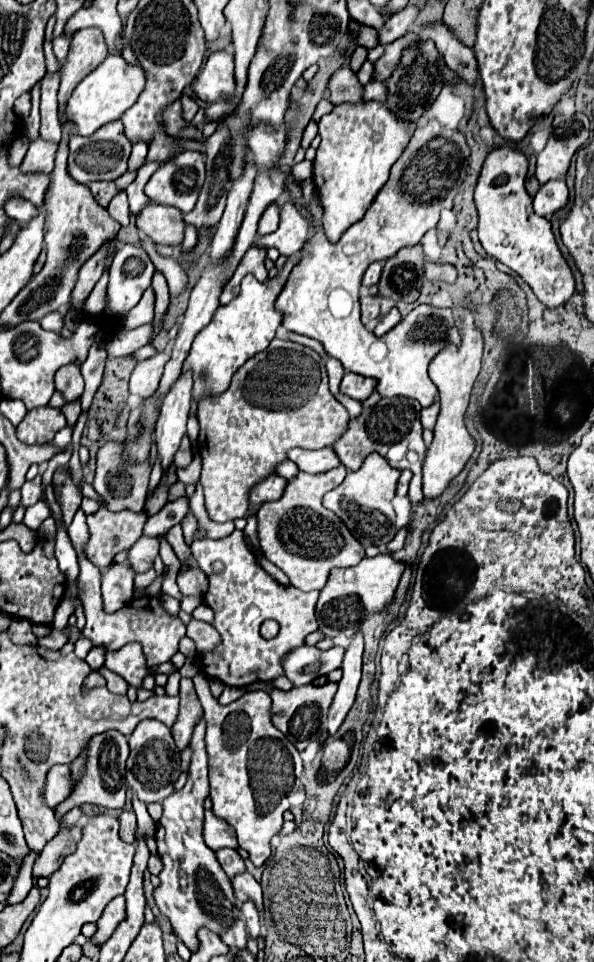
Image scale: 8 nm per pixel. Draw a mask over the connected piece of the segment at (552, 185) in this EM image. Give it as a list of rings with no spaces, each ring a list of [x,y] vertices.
[[[550,180],[534,196],[534,212],[538,216],[552,216],[556,210],[560,210],[568,202],[568,188],[564,180]]]

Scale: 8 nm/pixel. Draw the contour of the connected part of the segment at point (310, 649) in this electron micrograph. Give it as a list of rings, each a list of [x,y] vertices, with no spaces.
[[[302,646],[302,648],[290,650],[282,658],[282,668],[286,678],[294,686],[304,686],[304,684],[310,684],[316,676],[324,676],[340,668],[342,656],[344,656],[344,648],[338,648],[338,646],[326,652],[318,650],[316,646]]]

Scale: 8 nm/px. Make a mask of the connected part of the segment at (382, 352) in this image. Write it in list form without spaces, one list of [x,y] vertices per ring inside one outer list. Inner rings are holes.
[[[434,118],[428,120],[426,126],[416,128],[410,144],[392,166],[390,180],[372,202],[372,208],[368,208],[366,216],[358,224],[346,230],[338,244],[330,244],[322,232],[322,208],[318,204],[318,194],[314,192],[312,204],[304,208],[300,206],[300,184],[292,178],[286,182],[286,192],[294,196],[302,216],[312,216],[314,226],[310,230],[312,236],[302,250],[300,264],[292,270],[286,288],[276,300],[276,308],[284,314],[284,328],[318,340],[332,358],[342,362],[344,370],[376,378],[376,392],[382,398],[406,396],[418,400],[422,406],[432,404],[438,390],[428,378],[428,364],[446,344],[458,344],[456,318],[448,308],[422,304],[414,308],[394,330],[376,338],[360,322],[358,286],[362,282],[362,272],[372,262],[386,260],[404,246],[416,246],[428,230],[436,228],[442,208],[452,208],[452,200],[462,186],[460,166],[468,162],[468,156],[470,150],[464,134],[458,130],[448,130]]]

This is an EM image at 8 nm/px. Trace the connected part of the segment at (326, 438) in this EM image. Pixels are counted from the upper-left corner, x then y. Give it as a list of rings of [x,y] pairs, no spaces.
[[[274,340],[258,356],[252,356],[244,366],[238,368],[230,388],[216,396],[202,396],[198,400],[198,422],[200,422],[200,456],[202,456],[202,476],[204,500],[208,518],[214,522],[228,522],[246,516],[248,512],[248,492],[250,488],[274,474],[274,468],[286,458],[288,448],[314,448],[320,450],[330,446],[346,430],[348,412],[330,394],[326,368],[322,368],[320,356],[306,346],[290,340]]]

